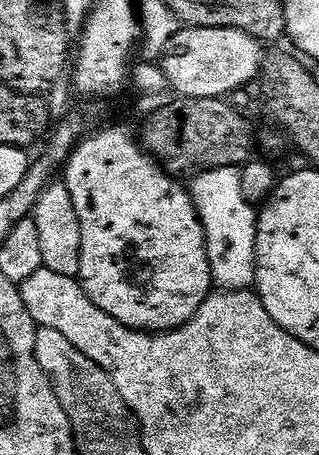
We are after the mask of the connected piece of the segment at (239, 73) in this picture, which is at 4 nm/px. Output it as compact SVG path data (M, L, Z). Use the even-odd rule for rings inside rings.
M180 27L170 38L161 57L161 67L170 91L180 97L226 98L231 92L246 89L261 71L265 55L260 41L232 28Z

